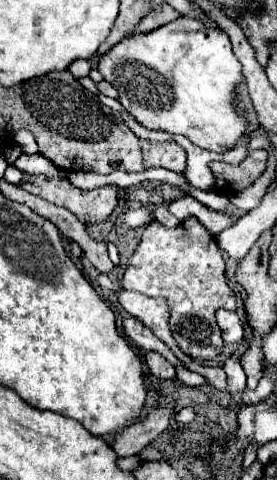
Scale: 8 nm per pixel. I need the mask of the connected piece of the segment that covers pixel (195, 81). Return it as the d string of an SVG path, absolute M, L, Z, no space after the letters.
M178 17L148 33L132 33L100 55L98 71L118 91L118 103L146 129L184 135L194 145L224 153L250 131L250 121L234 107L234 89L242 79L230 39L200 19Z

